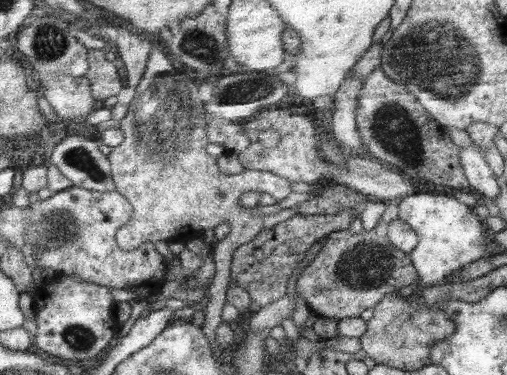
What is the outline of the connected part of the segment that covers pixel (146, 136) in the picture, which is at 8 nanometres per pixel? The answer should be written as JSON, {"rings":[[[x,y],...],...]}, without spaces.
{"rings":[[[154,46],[151,50],[147,71],[135,89],[137,93],[126,116],[120,121],[125,141],[107,156],[112,163],[117,190],[135,206],[131,220],[121,227],[116,238],[122,248],[133,251],[147,241],[184,243],[199,237],[206,229],[213,230],[219,224],[229,222],[229,235],[218,240],[212,249],[215,275],[207,288],[210,300],[204,311],[206,322],[202,327],[216,357],[221,359],[226,358],[226,352],[219,347],[215,331],[224,323],[221,315],[227,305],[232,255],[240,245],[253,241],[264,229],[264,215],[256,208],[243,207],[239,200],[247,192],[263,191],[279,202],[291,195],[293,187],[291,181],[269,171],[244,169],[230,175],[219,171],[216,158],[206,153],[206,146],[210,143],[207,137],[210,118],[203,106],[212,98],[217,79],[210,75],[205,83],[197,86],[197,79],[189,79],[171,65],[171,57],[173,55],[167,55],[159,47]]]}

